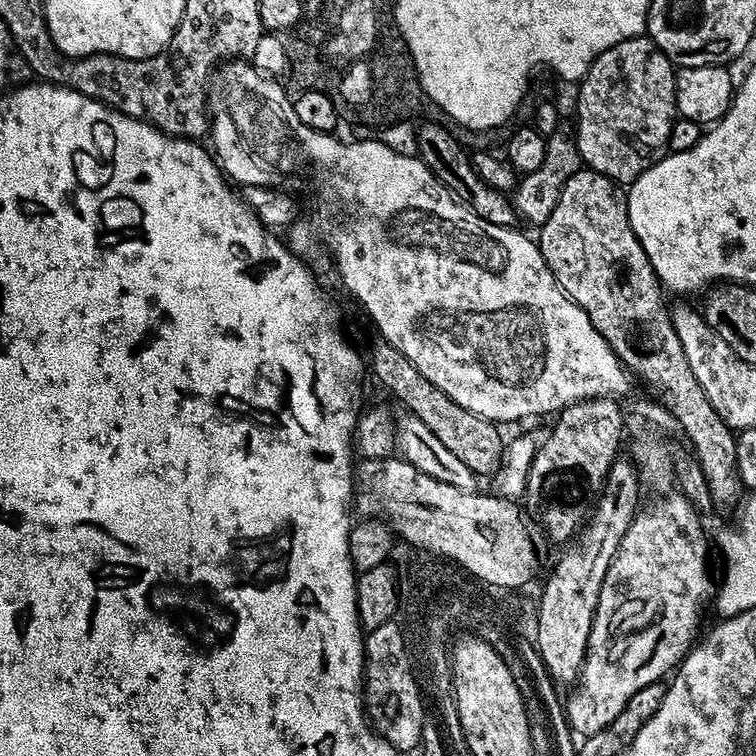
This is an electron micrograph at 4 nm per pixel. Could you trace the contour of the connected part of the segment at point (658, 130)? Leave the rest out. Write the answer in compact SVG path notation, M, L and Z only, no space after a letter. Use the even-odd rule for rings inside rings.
M647 35L635 36L626 42L618 42L618 46L610 46L610 50L598 54L598 58L590 66L590 70L585 74L583 80L579 81L578 88L580 88L580 93L576 96L576 132L574 131L574 139L583 167L592 168L598 174L615 180L621 186L628 186L631 185L632 181L637 180L643 172L650 170L650 166L654 166L664 156L669 155L670 126L674 126L674 122L678 118L676 110L676 68L672 59L656 43L649 40Z

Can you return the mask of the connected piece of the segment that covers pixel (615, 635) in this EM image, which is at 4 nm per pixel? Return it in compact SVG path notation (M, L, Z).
M675 494L675 496L662 497L645 516L644 513L637 515L636 519L632 521L630 530L626 530L626 534L610 562L610 570L606 570L606 578L602 582L602 594L598 598L598 606L596 607L594 622L592 623L590 638L588 639L588 649L584 655L584 665L580 667L580 679L576 681L571 689L571 692L573 691L572 697L566 700L568 723L571 724L571 729L577 737L588 736L587 738L595 738L605 730L611 729L615 725L612 723L623 714L624 707L643 688L650 687L663 672L669 671L668 673L671 673L693 647L694 641L697 639L696 631L700 628L700 615L703 614L704 607L707 604L709 607L710 601L714 596L714 580L712 584L712 576L708 573L708 536L704 533L704 524L705 521L696 512L694 506L690 504L687 498L681 494Z

